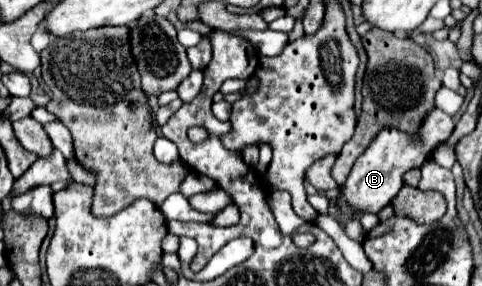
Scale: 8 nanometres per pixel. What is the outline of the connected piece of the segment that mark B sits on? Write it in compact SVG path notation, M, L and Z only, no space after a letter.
M433 108L431 112L425 114L417 134L407 134L407 132L397 130L397 128L383 128L371 140L367 150L357 158L345 186L341 188L341 194L347 198L347 202L353 206L355 212L369 210L369 212L377 214L401 190L403 174L411 168L419 168L427 160L429 152L433 152L437 144L445 142L451 136L453 128L455 128L455 124L453 124L451 116L439 108Z

